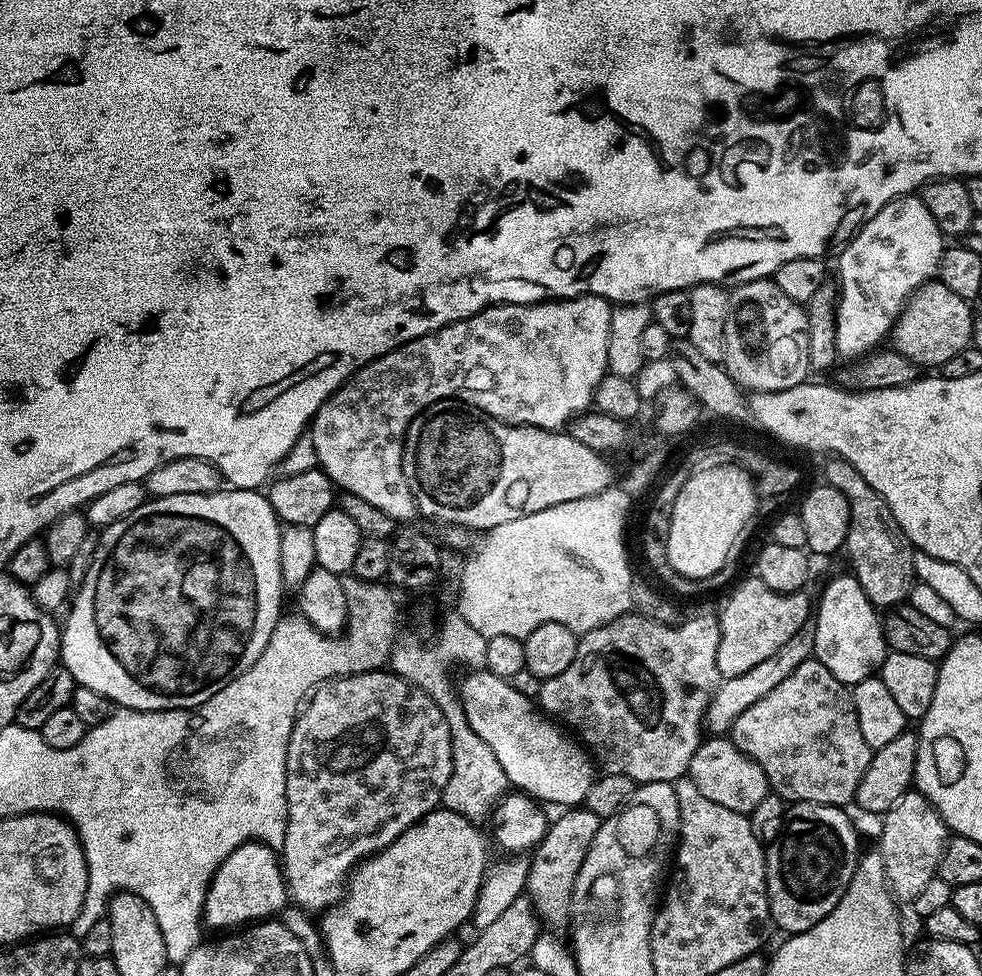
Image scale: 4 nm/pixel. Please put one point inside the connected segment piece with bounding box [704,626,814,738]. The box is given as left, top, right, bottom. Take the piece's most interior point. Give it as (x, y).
(735, 695)

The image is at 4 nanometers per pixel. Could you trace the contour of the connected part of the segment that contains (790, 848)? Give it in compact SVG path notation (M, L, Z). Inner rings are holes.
M797 804L787 809L784 831L766 852L766 883L770 920L784 931L795 934L810 930L847 893L851 876L861 855L856 828L843 807L834 804Z

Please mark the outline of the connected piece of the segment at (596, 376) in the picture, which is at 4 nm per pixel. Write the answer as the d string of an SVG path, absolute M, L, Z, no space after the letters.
M587 294L575 296L569 300L546 300L543 304L492 304L470 318L442 326L437 332L431 332L422 338L406 342L402 347L394 349L393 352L376 357L366 367L358 369L333 396L329 396L328 401L318 409L315 418L312 419L310 435L314 442L317 465L330 477L333 485L341 493L362 498L362 502L366 502L369 508L382 510L382 514L386 514L394 522L400 522L400 520L412 522L412 519L417 519L418 513L404 473L404 436L408 432L412 419L418 413L426 411L431 404L437 404L439 400L451 400L463 402L465 405L485 412L486 415L493 416L495 420L502 420L506 424L547 430L563 429L573 418L583 416L593 407L596 388L604 381L604 377L609 375L608 347L610 346L613 309L613 305L609 301L603 300L601 296Z

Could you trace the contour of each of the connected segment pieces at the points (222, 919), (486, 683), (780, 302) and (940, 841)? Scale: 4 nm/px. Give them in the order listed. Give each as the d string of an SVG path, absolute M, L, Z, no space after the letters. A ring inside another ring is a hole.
M252 841L227 856L208 887L204 906L208 910L218 908L218 920L222 924L246 926L279 915L285 904L288 904L287 885L275 849Z
M472 670L467 674L469 676L458 684L466 722L470 722L470 730L474 730L474 734L478 734L478 738L494 750L494 758L502 762L509 785L513 789L520 788L516 790L540 802L583 805L594 779L594 764L589 753L571 735L561 731L539 707L534 706L533 701L522 698L511 682L487 670Z
M772 278L740 282L735 287L728 297L726 350L722 361L734 383L752 394L781 392L805 383L810 376L805 309L786 298Z
M910 790L890 811L883 813L882 820L884 829L880 832L878 851L885 867L888 889L893 900L908 906L937 877L937 868L945 854L950 829L936 813L936 805L915 790Z

